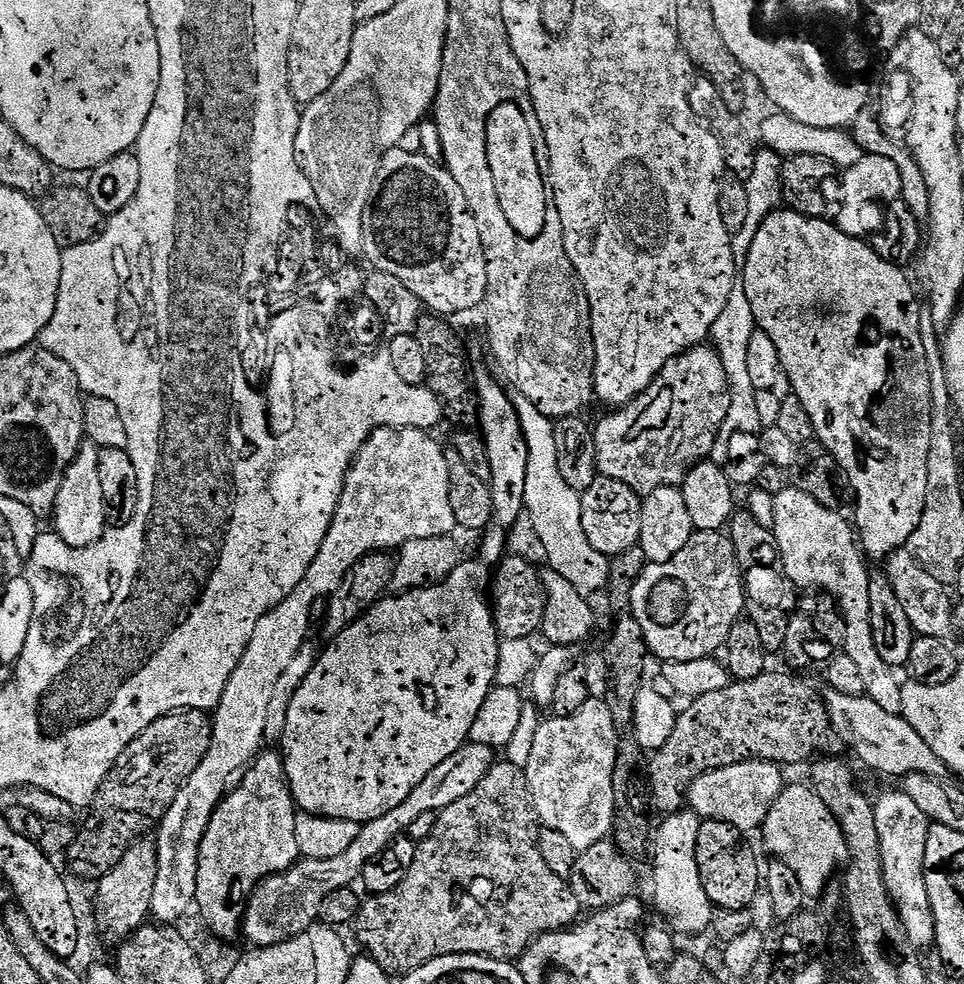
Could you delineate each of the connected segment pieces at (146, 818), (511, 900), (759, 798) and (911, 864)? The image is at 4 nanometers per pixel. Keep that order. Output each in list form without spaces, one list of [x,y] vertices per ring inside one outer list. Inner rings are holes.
[[[181,710],[158,718],[137,740],[127,744],[116,765],[100,783],[94,802],[87,809],[88,821],[85,822],[84,829],[81,827],[77,831],[72,845],[68,847],[66,861],[68,860],[69,870],[78,879],[92,882],[98,882],[106,874],[110,874],[110,870],[114,870],[114,866],[122,862],[128,845],[137,843],[148,831],[151,833],[159,825],[161,818],[170,810],[181,786],[188,782],[190,774],[194,774],[194,770],[200,765],[211,741],[211,719],[200,710]]]
[[[493,763],[466,798],[458,798],[458,802],[440,809],[435,820],[430,831],[438,832],[442,838],[450,838],[452,834],[462,836],[462,846],[474,852],[472,856],[484,868],[482,874],[486,876],[484,892],[476,892],[476,896],[464,900],[462,906],[468,902],[466,920],[462,914],[462,920],[454,924],[452,944],[444,948],[440,944],[440,950],[452,950],[452,956],[489,956],[492,960],[511,961],[535,937],[577,923],[582,912],[578,898],[572,893],[569,881],[565,877],[563,880],[540,853],[536,841],[538,817],[521,765]]]
[[[744,760],[699,776],[688,789],[686,800],[691,811],[704,820],[726,822],[741,834],[749,834],[764,819],[764,823],[769,819],[776,800],[786,787],[786,779],[780,772],[783,772],[781,765],[773,764],[771,760]]]
[[[902,790],[886,792],[879,799],[876,798],[874,810],[883,882],[886,884],[889,901],[903,922],[905,941],[918,950],[933,947],[936,941],[936,923],[931,896],[926,893],[924,867],[920,865],[924,856],[922,852],[927,850],[924,847],[924,834],[932,831],[931,820]]]

